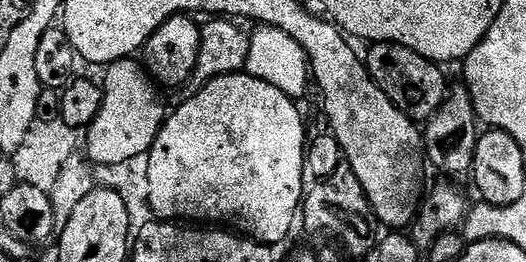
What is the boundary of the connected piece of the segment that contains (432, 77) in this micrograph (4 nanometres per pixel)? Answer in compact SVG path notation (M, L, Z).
M374 44L370 57L365 57L364 63L370 70L370 77L388 94L388 98L415 122L426 122L445 102L448 93L448 83L441 67L432 60L426 60L416 50L408 50L399 44Z

